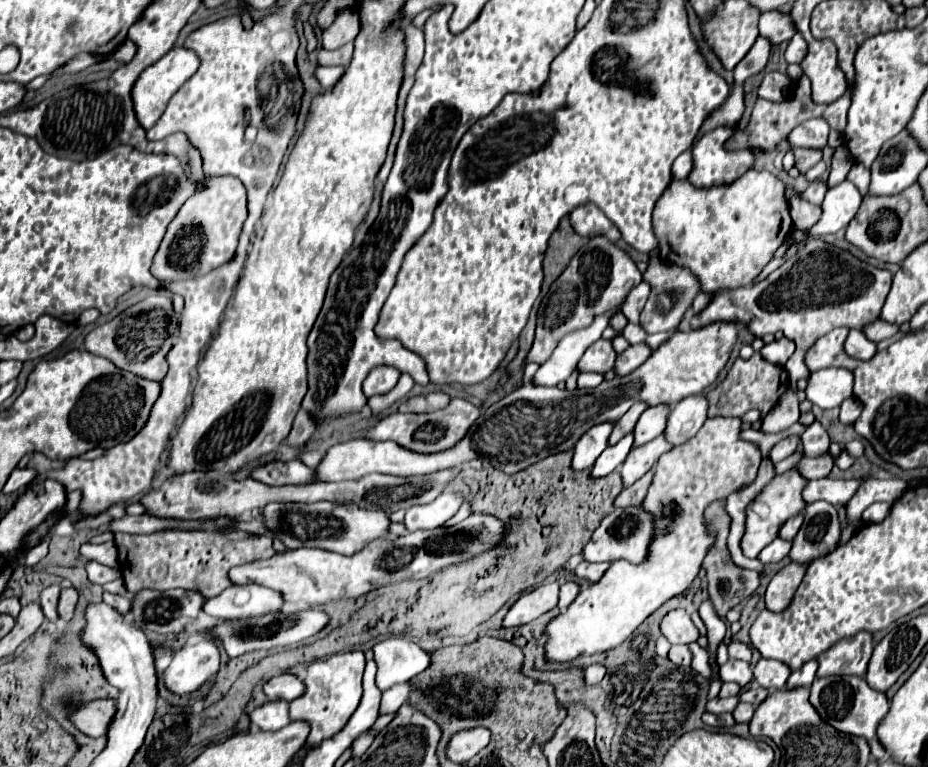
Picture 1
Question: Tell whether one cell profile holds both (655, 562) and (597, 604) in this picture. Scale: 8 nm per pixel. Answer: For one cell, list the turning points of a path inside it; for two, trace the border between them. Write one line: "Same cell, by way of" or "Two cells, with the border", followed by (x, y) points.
Same cell, by way of (628, 585)

